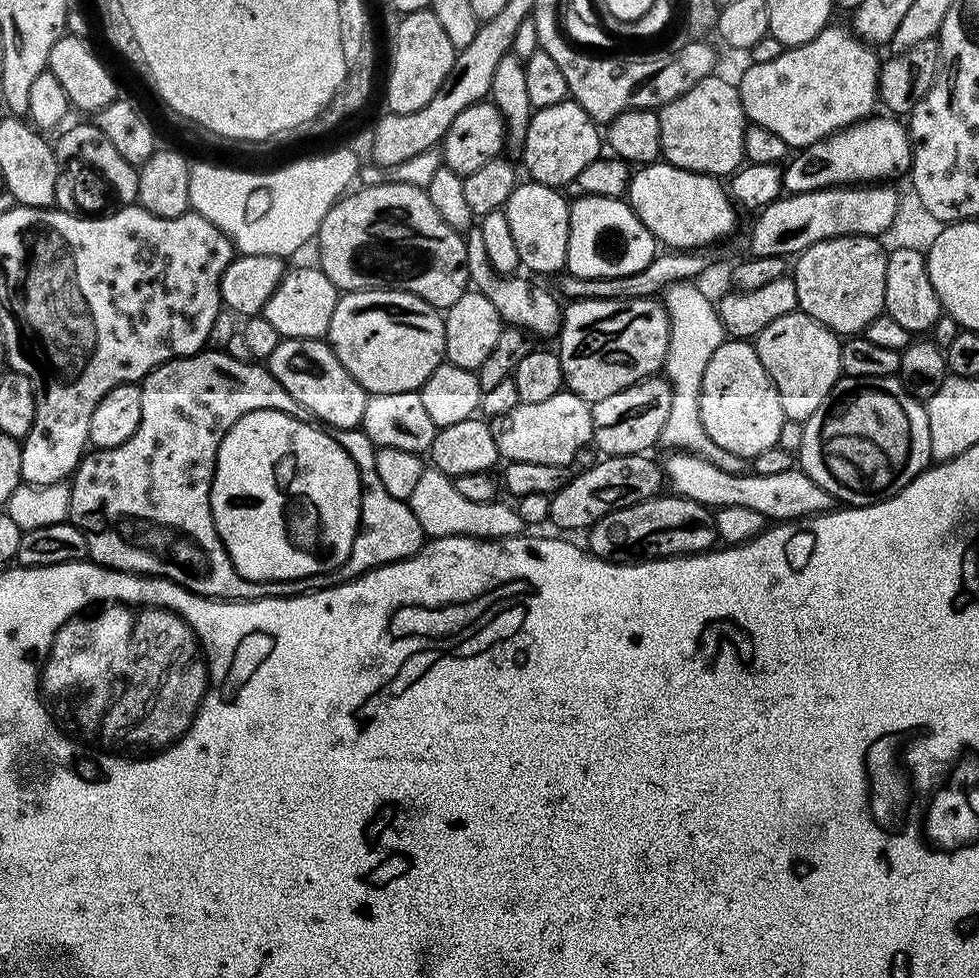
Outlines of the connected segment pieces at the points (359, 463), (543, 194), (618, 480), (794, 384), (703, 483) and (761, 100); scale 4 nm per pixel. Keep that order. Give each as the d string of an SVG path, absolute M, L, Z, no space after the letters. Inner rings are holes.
M341 428L335 433L335 440L348 451L348 456L360 472L360 531L354 538L354 546L346 562L335 569L337 581L347 582L363 576L371 568L381 568L383 564L393 564L416 555L425 543L426 535L418 518L407 503L398 498L390 498L376 473L376 445L360 428Z
M517 183L506 196L502 209L509 222L514 246L520 255L520 263L532 272L556 272L568 263L568 210L569 201L564 201L563 191L545 184Z
M623 456L603 457L592 468L586 469L576 478L572 477L557 491L550 500L549 519L558 527L578 532L588 527L592 518L601 518L608 512L629 508L645 499L640 485L635 485L632 464ZM592 499L598 500L592 503Z
M799 310L774 318L755 335L754 347L761 369L768 372L780 395L785 417L801 422L833 391L836 379L842 376L840 367L841 337L814 318Z
M678 452L678 455L670 457L666 464L671 486L669 489L673 495L684 496L712 508L730 505L750 508L772 522L794 522L813 515L826 514L836 504L835 497L822 490L800 468L772 475L753 472L734 475L719 468L717 463L705 460L704 457Z
M829 26L817 34L813 40L788 48L773 60L752 64L738 80L742 106L747 119L753 125L765 128L774 135L781 136L789 149L803 150L817 140L825 139L841 130L851 128L873 115L872 107L878 104L881 61L871 47L847 27Z

